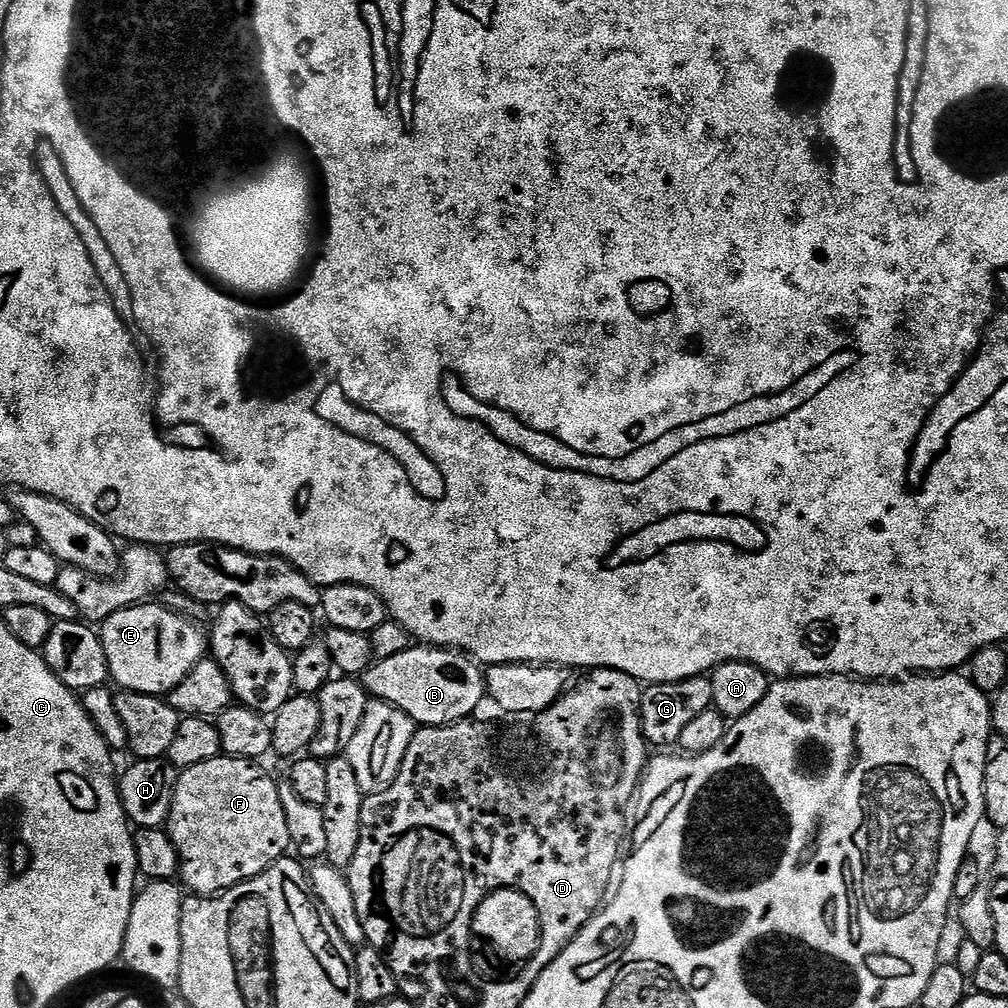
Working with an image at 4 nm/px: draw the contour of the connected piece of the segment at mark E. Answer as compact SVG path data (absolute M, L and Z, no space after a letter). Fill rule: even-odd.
M160 602L123 608L99 625L102 650L106 650L108 674L113 685L125 692L163 697L188 677L190 670L206 656L206 632L187 616L171 612ZM156 603L156 604L152 604Z

